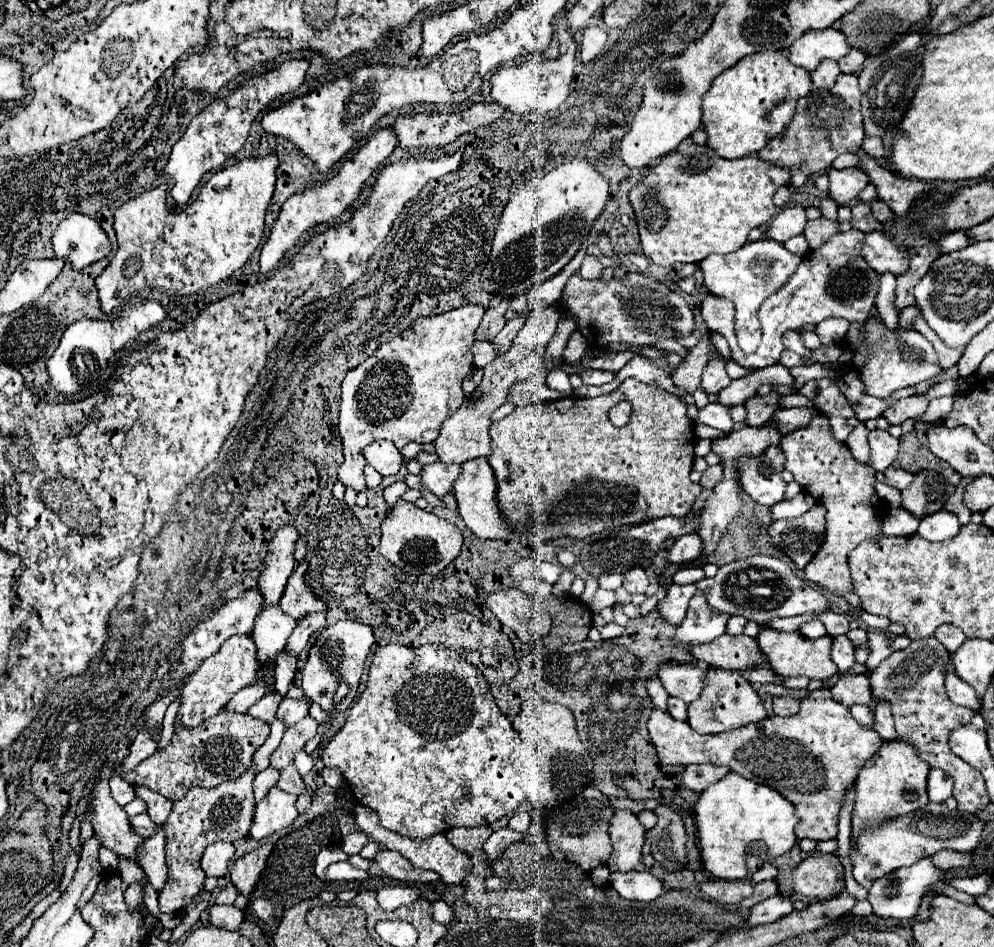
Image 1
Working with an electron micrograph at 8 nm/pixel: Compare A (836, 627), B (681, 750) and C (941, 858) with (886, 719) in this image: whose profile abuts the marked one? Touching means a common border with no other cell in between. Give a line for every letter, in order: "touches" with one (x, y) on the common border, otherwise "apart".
A: apart
B: touches (878, 734)
C: apart

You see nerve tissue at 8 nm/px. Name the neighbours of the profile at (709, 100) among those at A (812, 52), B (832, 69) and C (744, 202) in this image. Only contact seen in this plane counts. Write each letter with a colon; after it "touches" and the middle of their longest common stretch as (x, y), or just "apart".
A: touches (796, 64)
B: touches (811, 80)
C: touches (725, 157)

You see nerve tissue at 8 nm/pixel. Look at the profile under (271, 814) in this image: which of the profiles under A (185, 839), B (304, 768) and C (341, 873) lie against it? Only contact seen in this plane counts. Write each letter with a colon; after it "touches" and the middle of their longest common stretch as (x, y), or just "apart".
A: touches (253, 818)
B: apart
C: apart

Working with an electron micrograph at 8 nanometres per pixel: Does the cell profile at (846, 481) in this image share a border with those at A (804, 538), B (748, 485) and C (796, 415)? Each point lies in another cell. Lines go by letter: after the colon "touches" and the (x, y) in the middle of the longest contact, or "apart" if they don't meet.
A: touches (823, 532)
B: touches (784, 456)
C: touches (804, 426)

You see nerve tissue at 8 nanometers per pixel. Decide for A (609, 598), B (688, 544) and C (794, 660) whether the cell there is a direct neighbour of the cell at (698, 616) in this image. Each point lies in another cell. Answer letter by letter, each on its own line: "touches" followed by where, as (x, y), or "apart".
A: apart
B: apart
C: apart

